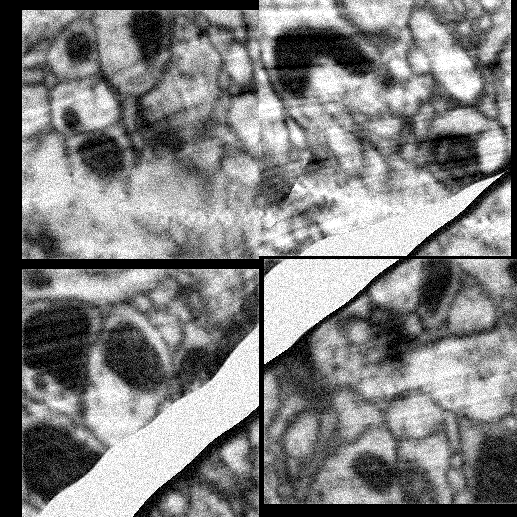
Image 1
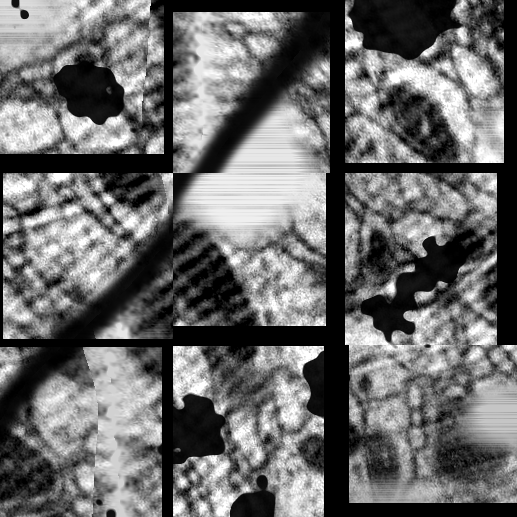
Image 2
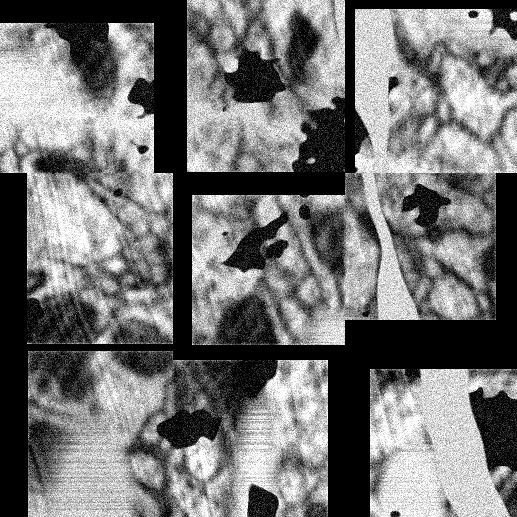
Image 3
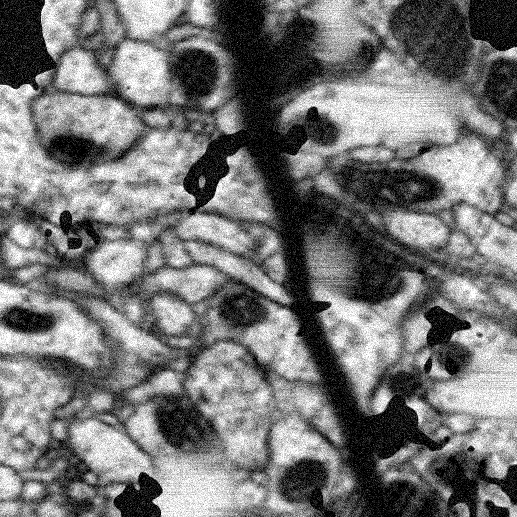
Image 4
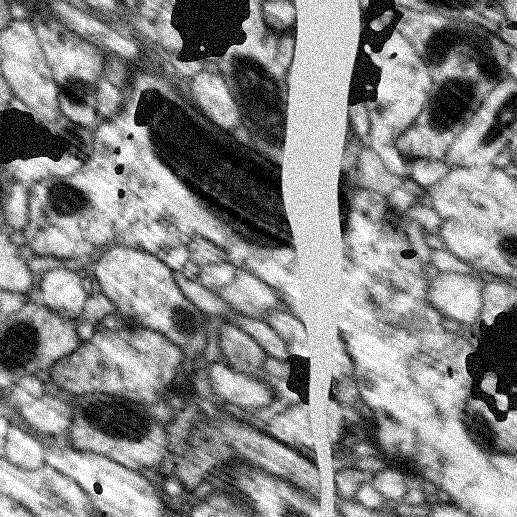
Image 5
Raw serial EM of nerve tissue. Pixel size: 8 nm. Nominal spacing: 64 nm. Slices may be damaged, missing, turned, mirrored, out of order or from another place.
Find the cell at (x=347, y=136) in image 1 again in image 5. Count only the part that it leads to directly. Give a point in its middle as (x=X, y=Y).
(x=235, y=388)

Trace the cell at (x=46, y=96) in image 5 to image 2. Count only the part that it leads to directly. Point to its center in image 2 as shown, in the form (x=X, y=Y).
(x=390, y=456)

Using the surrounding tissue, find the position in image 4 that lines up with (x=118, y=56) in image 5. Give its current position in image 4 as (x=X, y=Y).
(x=466, y=302)

